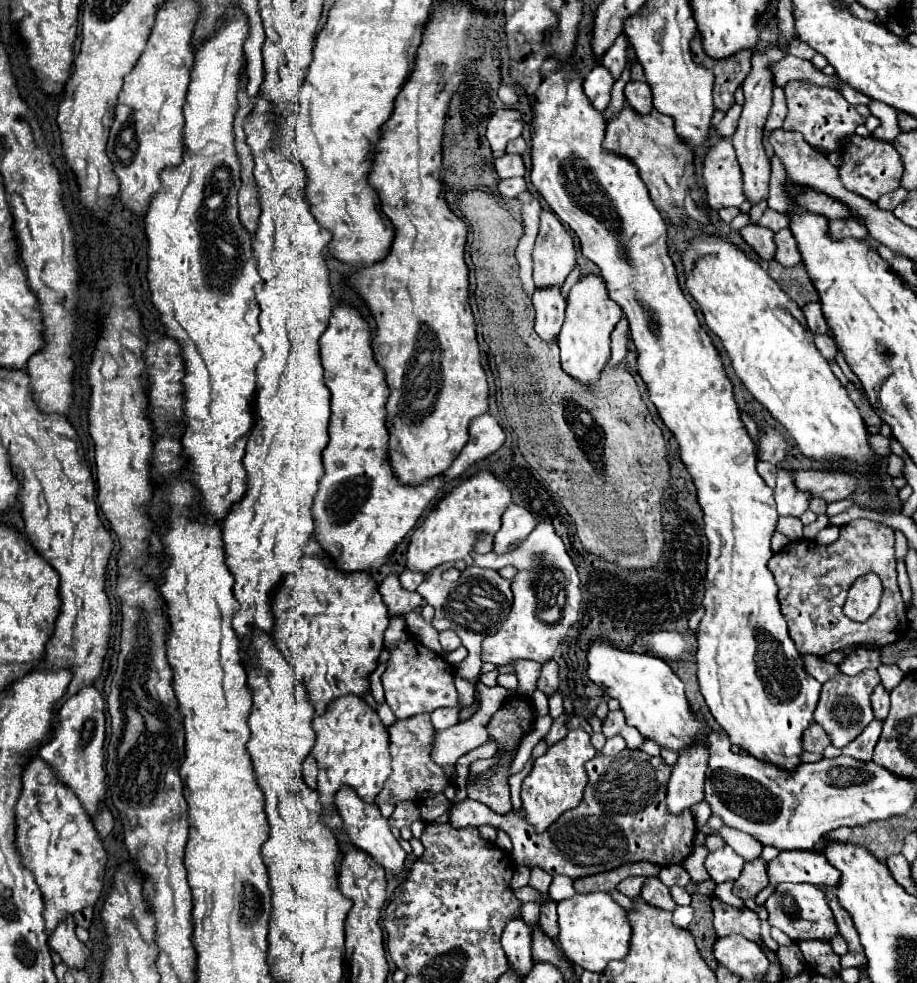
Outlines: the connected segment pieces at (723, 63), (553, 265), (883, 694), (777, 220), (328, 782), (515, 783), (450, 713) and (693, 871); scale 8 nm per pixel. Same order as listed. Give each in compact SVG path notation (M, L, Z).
M699 34L691 40L691 56L697 64L713 70L715 82L713 82L713 106L719 112L727 112L735 100L733 92L741 86L745 76L751 70L751 52L741 52L729 60L713 60L709 58L701 48Z
M541 212L541 226L533 248L533 280L537 288L561 286L577 264L571 232L553 212Z
M877 686L877 690L871 694L871 704L873 704L873 714L881 722L887 718L889 712L889 692L883 686Z
M768 207L757 224L777 233L779 230L789 227L789 219L784 214Z
M343 696L337 702L331 702L323 716L313 718L313 730L317 734L317 742L311 750L313 758L317 758L319 776L317 776L317 794L319 802L325 808L323 824L333 830L339 844L349 842L343 824L339 824L339 812L333 804L333 798L339 788L349 786L361 796L363 802L373 804L375 796L381 792L385 780L391 774L391 758L389 758L389 734L381 724L377 712L373 712L367 702L359 696Z
M530 758L525 765L525 769L521 772L512 775L514 777L510 777L508 783L510 784L510 793L511 793L511 802L513 809L521 809L522 802L521 802L521 784L525 777L530 773L533 767L533 760Z
M441 708L441 710L435 710L431 714L431 722L435 726L435 730L445 730L445 728L451 728L459 722L459 710L453 710L453 708Z
M697 846L697 848L693 850L693 854L683 862L683 868L685 868L687 874L691 876L691 884L687 886L687 892L689 892L691 896L695 894L695 886L697 886L697 884L709 880L709 874L705 872L705 866L703 866L705 856L707 856L705 848L703 848L703 846Z

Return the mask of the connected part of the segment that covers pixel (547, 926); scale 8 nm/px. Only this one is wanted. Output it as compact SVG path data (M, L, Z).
M547 902L547 904L543 904L541 906L541 920L539 920L539 924L541 924L541 928L543 928L543 932L553 940L553 944L559 948L559 952L561 952L561 956L573 966L573 962L565 956L565 952L563 952L563 948L561 948L561 944L559 944L559 924L557 924L557 902Z

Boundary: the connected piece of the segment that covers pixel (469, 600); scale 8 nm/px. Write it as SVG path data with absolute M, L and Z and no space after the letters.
M449 564L437 566L437 570L429 572L425 576L425 582L417 588L417 594L421 594L423 600L435 608L435 616L431 622L433 628L435 630L453 630L461 638L469 656L461 664L457 664L455 670L457 670L457 676L475 682L475 678L481 670L481 664L483 664L481 662L481 642L487 634L495 632L501 626L501 622L505 622L505 618L511 610L511 602L513 602L511 582L501 578L497 570L487 570L487 568L479 568L479 566L469 566L463 570L463 574L457 582L447 582L441 578L441 574L447 568L449 568Z

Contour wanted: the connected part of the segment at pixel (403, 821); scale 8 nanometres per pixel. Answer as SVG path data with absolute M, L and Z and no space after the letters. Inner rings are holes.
M399 802L395 806L395 812L389 818L389 826L401 830L405 826L411 826L415 820L421 820L419 806L415 802Z

